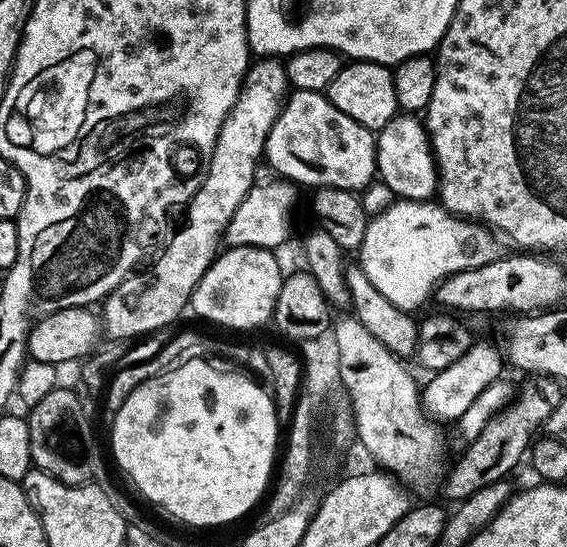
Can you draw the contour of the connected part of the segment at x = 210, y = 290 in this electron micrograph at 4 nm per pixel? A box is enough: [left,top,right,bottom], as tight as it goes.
[191,246,285,330]

